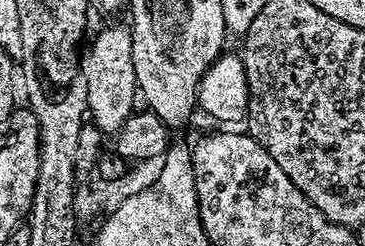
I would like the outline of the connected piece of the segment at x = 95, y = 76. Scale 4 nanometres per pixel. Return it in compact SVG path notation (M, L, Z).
M126 24L103 28L92 41L87 56L80 58L79 73L84 77L86 108L88 114L91 113L92 124L98 126L102 134L116 134L137 102L132 30Z

